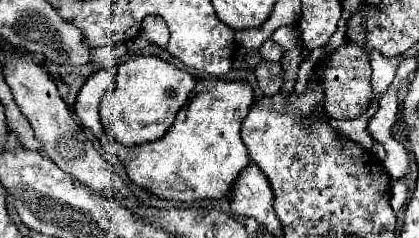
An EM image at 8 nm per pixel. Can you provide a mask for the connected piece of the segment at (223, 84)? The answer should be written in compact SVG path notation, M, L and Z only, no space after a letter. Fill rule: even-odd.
M116 67L92 73L76 97L74 111L82 119L84 127L88 127L102 141L104 149L120 157L126 165L128 177L138 187L144 187L164 199L196 201L224 197L238 173L250 163L248 149L240 137L240 125L254 103L252 87L246 81L200 79L186 105L176 115L174 125L162 139L136 147L124 147L118 141L112 141L100 121L100 107L114 85L114 75Z

